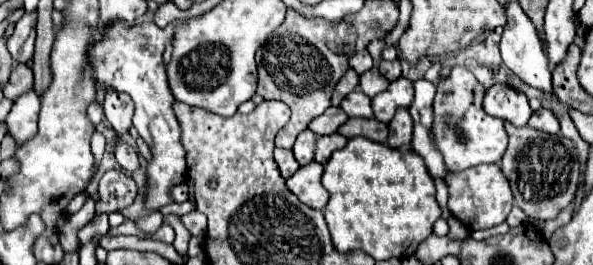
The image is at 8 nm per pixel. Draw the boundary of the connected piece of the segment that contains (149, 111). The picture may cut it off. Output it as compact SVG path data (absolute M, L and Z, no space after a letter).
M123 22L117 26L109 26L103 32L101 42L91 46L89 62L95 70L97 84L103 88L115 88L125 92L135 102L133 126L139 136L147 142L151 150L151 160L145 168L145 210L161 210L171 204L171 188L185 182L185 148L181 144L181 128L173 114L173 94L169 94L169 86L165 82L165 72L161 72L161 54L165 44L173 40L173 30L181 22L173 22L167 28L159 28L155 24L139 24L133 28L125 28Z

